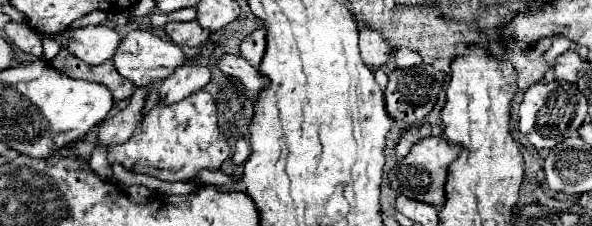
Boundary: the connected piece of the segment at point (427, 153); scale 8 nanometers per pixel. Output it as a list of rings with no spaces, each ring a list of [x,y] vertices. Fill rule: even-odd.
[[[423,138],[419,140],[411,152],[395,164],[395,168],[391,170],[389,178],[391,178],[391,188],[407,198],[419,200],[419,202],[427,202],[435,208],[443,208],[445,202],[445,182],[447,182],[447,170],[451,166],[451,162],[457,158],[457,154],[461,154],[461,146],[459,144],[451,144],[447,142],[447,138]]]

